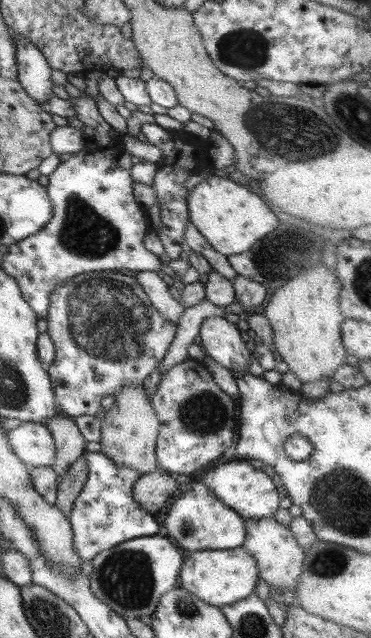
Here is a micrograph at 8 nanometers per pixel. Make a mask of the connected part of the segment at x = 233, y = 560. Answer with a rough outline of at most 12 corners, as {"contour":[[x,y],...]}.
{"contour":[[243,547],[200,550],[178,583],[222,608],[256,590],[256,559]]}

